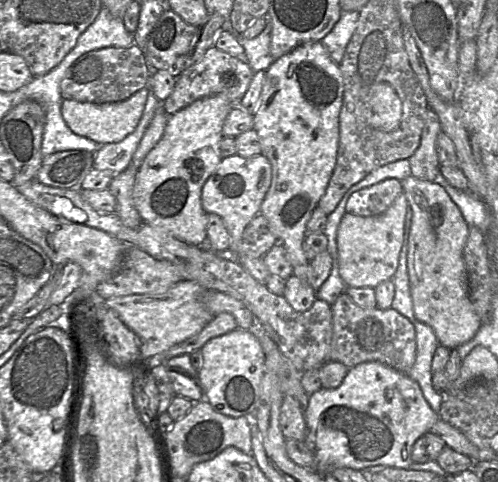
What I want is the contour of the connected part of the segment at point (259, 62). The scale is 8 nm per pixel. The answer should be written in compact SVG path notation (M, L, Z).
M268 20L263 32L254 39L245 39L242 35L235 35L239 44L246 54L245 62L252 68L254 73L265 71L274 62L270 55L272 26Z

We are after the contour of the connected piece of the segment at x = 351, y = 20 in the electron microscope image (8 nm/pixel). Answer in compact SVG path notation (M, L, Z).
M342 12L339 20L322 40L322 45L328 50L332 60L339 65L345 49L357 27L359 12Z

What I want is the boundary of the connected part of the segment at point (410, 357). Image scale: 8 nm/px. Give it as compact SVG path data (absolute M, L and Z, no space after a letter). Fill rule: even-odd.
M343 292L331 305L332 340L329 361L338 361L347 368L370 361L380 362L401 373L408 374L416 359L416 334L411 322L393 310L364 308Z

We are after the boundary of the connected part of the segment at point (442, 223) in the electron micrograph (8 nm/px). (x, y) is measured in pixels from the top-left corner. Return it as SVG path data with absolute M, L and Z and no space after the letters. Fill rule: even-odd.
M412 176L400 183L412 210L407 268L414 315L432 328L439 345L455 350L472 340L482 325L470 300L464 262L469 226L440 185Z

